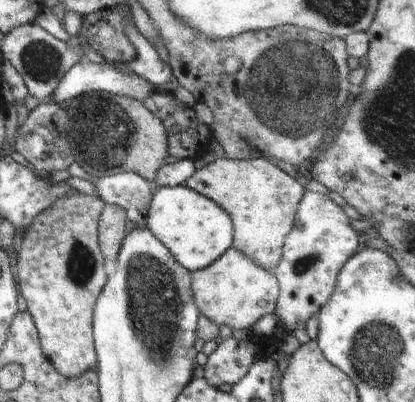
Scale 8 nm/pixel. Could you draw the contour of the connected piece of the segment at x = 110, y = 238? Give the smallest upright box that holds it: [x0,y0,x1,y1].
[98,203,129,263]

